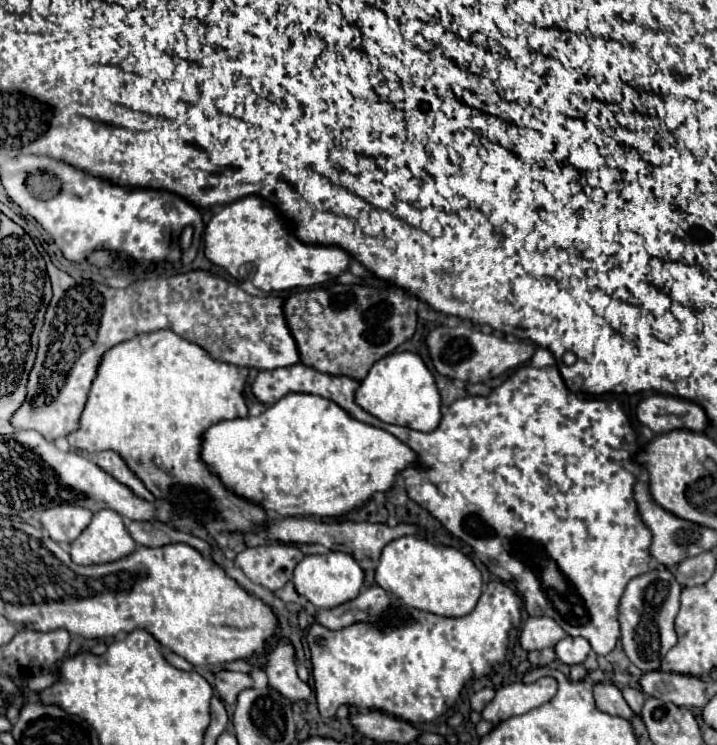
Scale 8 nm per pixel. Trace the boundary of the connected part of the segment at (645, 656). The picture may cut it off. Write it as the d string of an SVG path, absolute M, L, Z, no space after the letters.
M658 568L630 580L624 596L620 598L618 606L620 642L630 662L638 666L642 672L658 670L666 652L676 644L674 618L680 608L680 590L682 588L670 570Z

